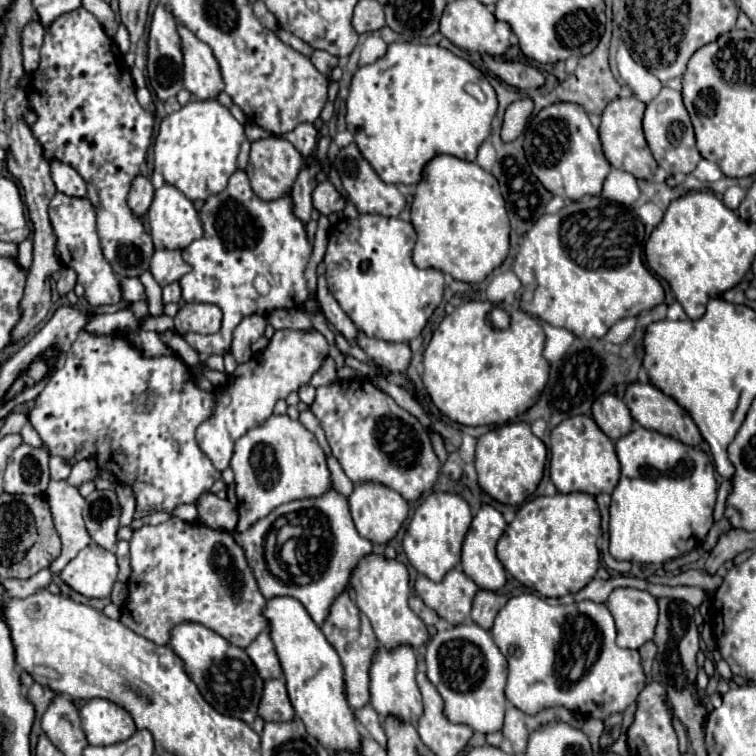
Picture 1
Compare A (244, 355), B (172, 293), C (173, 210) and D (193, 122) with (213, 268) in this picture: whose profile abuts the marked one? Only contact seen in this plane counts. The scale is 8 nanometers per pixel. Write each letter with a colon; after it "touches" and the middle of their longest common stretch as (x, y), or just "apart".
A: touches (234, 329)
B: touches (181, 291)
C: touches (202, 231)
D: touches (223, 188)

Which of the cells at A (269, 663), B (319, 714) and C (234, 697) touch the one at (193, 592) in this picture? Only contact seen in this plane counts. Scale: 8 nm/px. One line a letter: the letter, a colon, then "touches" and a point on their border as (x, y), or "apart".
A: touches (257, 636)
B: touches (265, 616)
C: touches (209, 629)

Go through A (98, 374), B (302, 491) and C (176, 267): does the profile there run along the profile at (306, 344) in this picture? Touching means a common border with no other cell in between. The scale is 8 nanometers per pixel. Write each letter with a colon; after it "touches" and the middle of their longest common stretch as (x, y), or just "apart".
A: touches (196, 439)
B: touches (245, 434)
C: apart

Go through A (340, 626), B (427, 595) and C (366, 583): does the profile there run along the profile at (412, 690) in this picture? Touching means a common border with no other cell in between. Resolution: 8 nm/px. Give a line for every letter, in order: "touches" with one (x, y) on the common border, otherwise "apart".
A: touches (369, 675)
B: apart
C: touches (397, 647)

